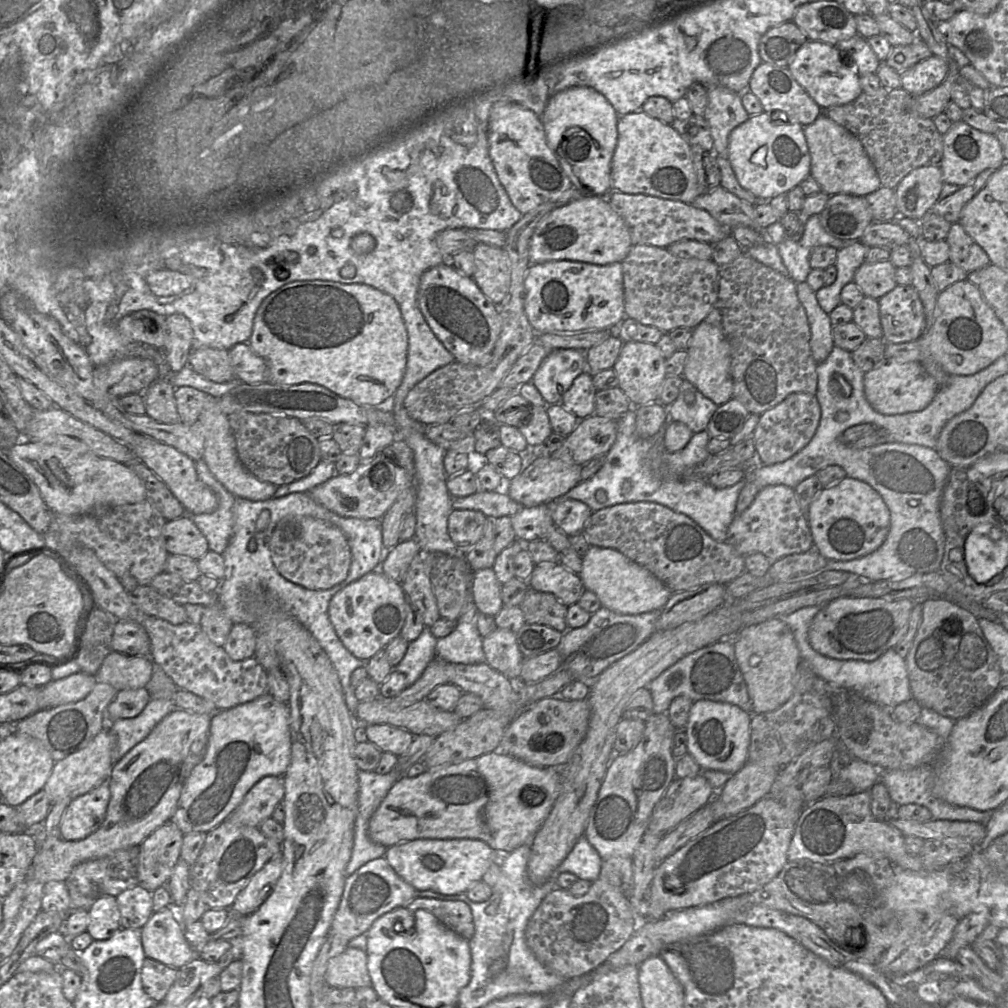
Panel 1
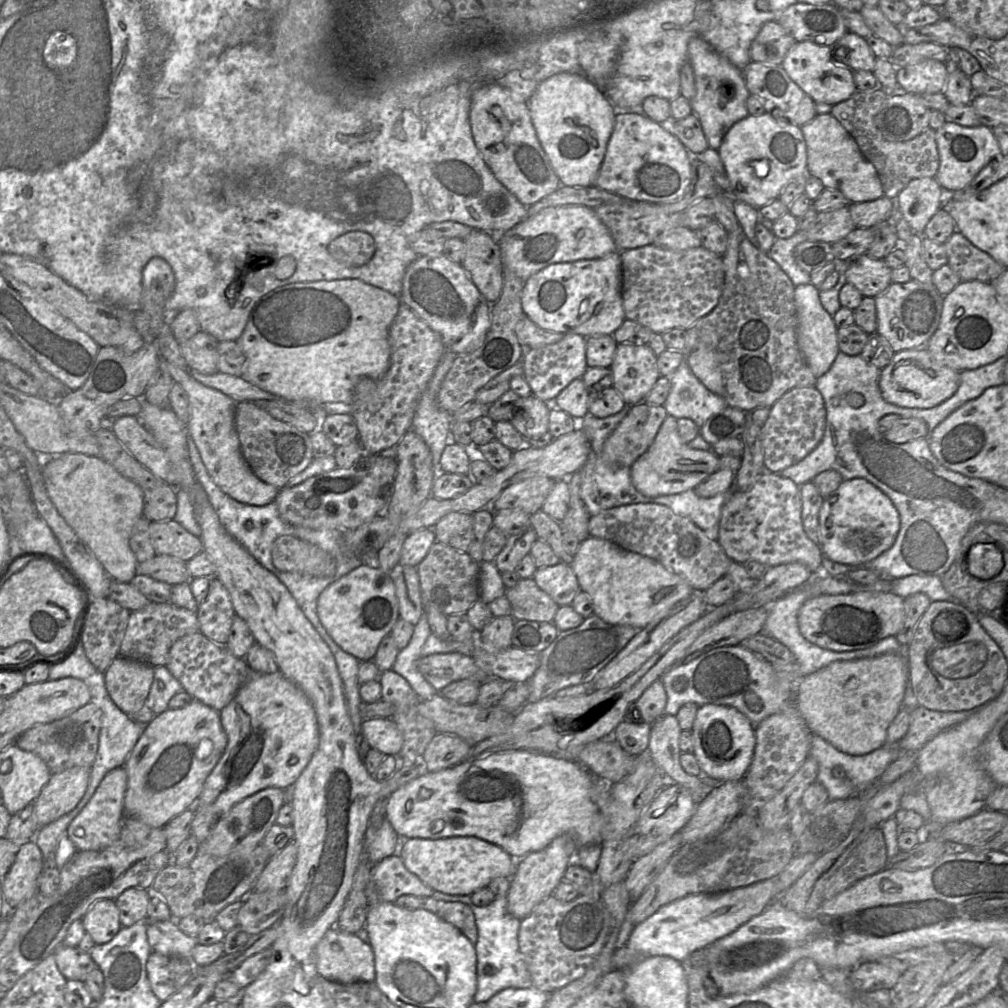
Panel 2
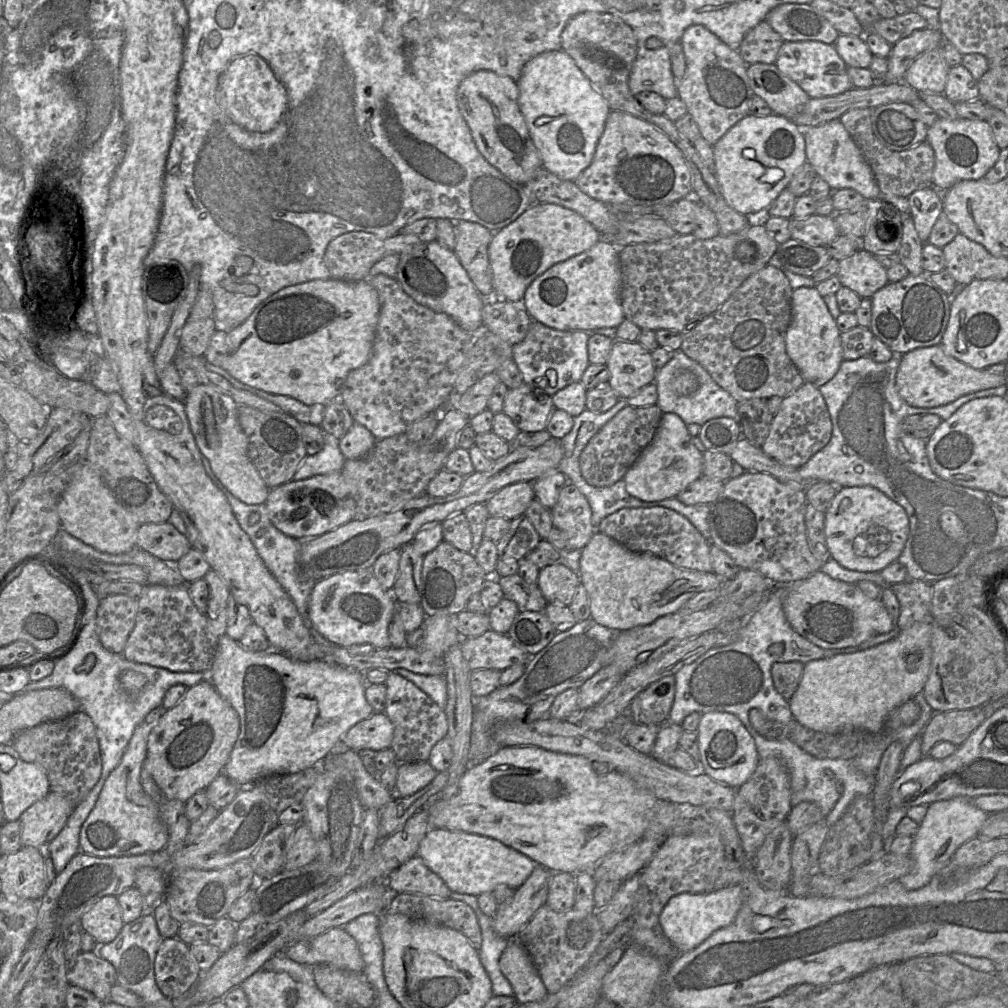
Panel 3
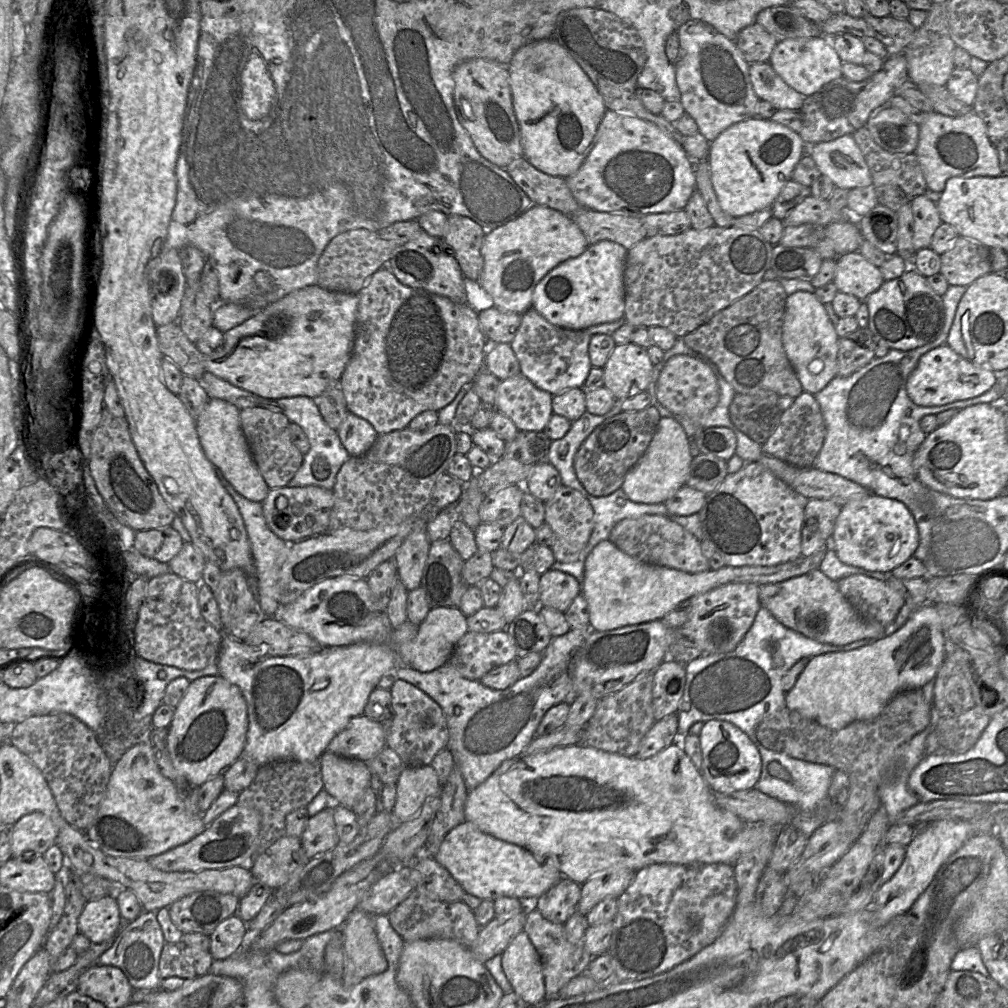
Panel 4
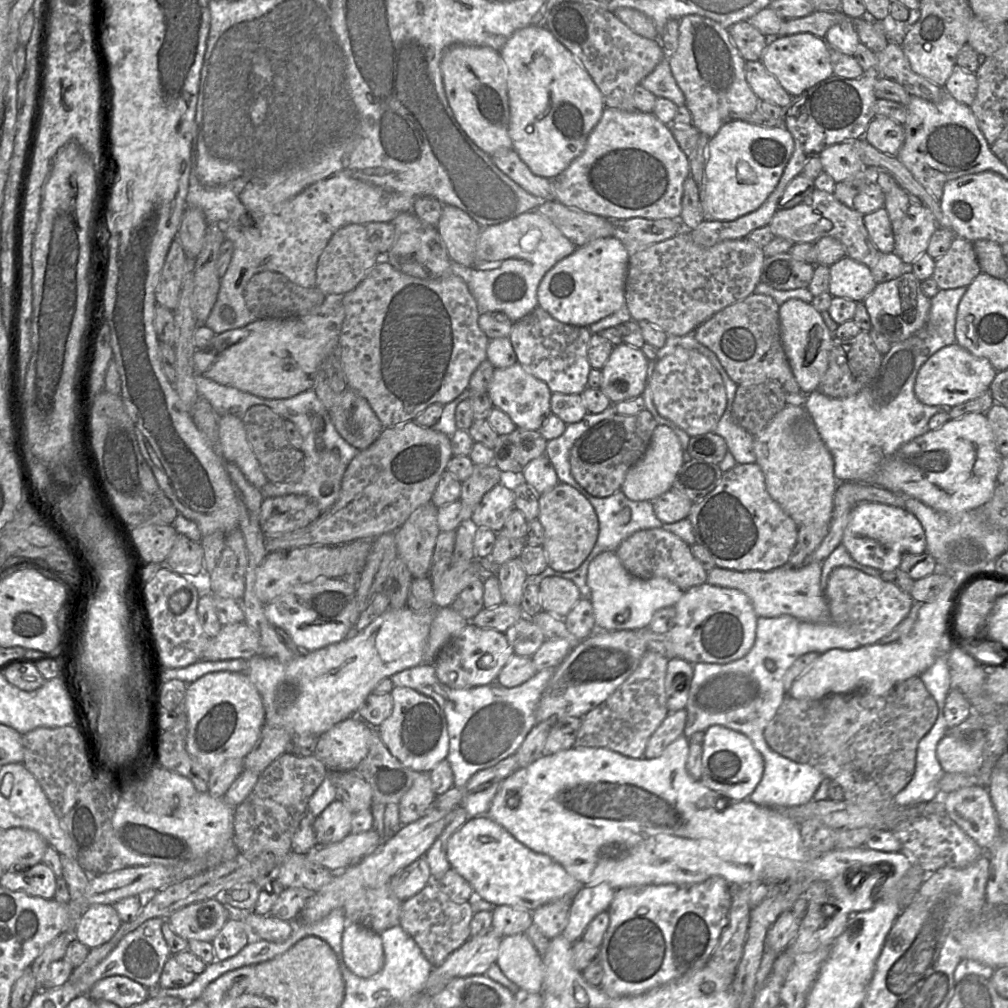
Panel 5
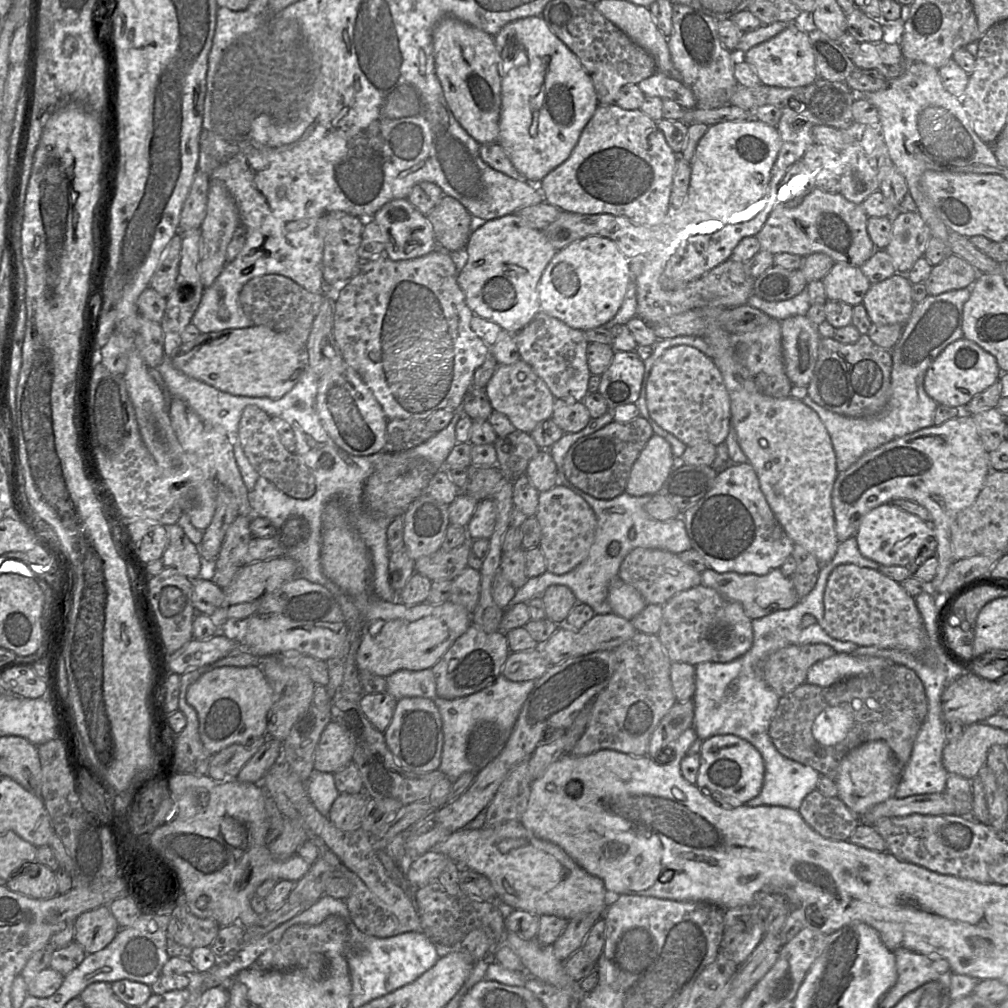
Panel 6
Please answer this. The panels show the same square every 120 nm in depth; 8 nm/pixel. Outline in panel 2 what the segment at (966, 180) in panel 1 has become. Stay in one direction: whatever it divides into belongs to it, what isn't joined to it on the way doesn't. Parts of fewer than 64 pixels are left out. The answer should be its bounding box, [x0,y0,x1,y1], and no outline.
[935,121,1001,191]

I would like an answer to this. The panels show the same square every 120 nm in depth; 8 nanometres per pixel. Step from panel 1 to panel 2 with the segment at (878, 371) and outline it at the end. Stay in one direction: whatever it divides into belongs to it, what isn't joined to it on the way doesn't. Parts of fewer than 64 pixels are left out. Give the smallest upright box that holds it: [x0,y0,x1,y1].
[879,347,960,408]

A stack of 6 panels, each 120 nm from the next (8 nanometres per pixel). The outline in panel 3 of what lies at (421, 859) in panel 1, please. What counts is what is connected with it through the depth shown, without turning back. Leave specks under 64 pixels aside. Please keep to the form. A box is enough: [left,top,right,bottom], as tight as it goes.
[417,829,537,897]

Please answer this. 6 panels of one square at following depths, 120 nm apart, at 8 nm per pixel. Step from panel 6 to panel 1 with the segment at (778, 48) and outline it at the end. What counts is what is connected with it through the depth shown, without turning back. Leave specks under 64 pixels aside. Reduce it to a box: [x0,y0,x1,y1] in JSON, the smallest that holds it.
[787,40,861,110]

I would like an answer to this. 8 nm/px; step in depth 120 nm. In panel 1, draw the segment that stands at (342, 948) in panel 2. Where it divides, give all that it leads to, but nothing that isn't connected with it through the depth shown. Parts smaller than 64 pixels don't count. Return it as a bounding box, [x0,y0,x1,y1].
[325,946,371,988]

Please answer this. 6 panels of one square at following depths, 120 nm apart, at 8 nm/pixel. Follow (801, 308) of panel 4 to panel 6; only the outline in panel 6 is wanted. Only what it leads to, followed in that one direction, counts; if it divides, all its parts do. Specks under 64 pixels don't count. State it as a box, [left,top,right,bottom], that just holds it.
[780,316,820,387]

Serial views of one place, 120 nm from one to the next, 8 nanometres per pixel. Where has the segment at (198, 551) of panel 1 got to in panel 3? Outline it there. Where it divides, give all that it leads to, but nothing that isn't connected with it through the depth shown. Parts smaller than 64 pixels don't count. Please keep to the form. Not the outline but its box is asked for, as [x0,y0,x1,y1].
[136,521,192,564]

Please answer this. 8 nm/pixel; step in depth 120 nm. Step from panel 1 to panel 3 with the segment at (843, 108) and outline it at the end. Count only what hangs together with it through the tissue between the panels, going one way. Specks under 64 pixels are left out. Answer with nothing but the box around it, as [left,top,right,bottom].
[839,109,935,198]

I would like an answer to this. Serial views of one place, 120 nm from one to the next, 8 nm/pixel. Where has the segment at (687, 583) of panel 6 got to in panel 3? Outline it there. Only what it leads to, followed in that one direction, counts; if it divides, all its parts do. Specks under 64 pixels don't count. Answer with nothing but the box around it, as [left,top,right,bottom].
[598,506,712,572]

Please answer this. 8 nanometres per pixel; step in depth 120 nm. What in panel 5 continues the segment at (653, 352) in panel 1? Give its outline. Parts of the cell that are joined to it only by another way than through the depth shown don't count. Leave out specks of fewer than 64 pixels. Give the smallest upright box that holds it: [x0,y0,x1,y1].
[600,343,648,403]

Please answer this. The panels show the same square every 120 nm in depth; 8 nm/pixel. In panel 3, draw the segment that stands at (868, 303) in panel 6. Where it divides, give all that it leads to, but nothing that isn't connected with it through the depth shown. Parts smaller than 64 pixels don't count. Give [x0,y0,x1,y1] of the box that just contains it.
[870,273,950,355]

